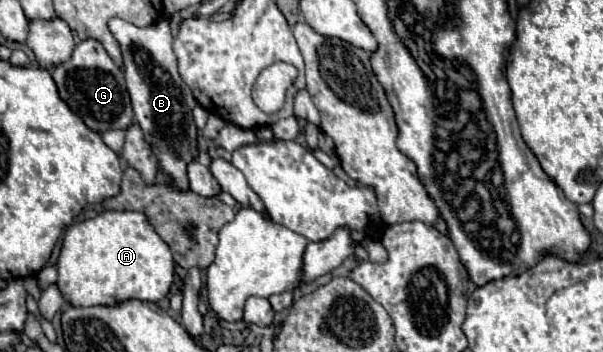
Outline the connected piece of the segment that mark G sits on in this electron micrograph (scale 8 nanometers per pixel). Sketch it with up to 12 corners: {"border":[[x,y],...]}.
{"border":[[95,39],[51,71],[59,97],[95,133],[127,129],[121,69]]}

